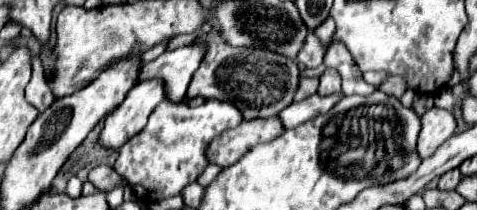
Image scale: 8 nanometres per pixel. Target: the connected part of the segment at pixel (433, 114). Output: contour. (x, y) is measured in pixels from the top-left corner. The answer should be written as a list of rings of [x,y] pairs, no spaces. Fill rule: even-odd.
[[[432,107],[422,115],[422,129],[418,135],[418,155],[422,159],[434,155],[438,145],[450,139],[456,131],[456,119],[450,111]]]

